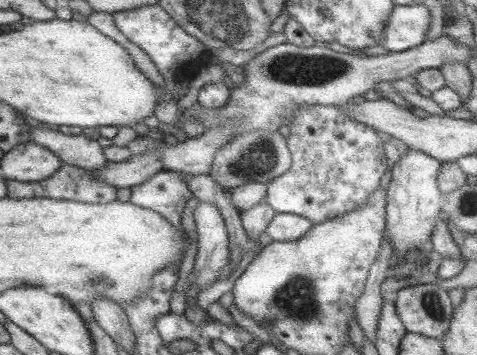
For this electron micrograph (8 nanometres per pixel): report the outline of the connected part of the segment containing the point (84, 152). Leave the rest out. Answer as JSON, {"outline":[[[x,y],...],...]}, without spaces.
{"outline":[[[33,127],[33,141],[54,150],[65,164],[98,170],[108,167],[112,162],[100,141],[84,134],[68,135],[59,129]]]}

